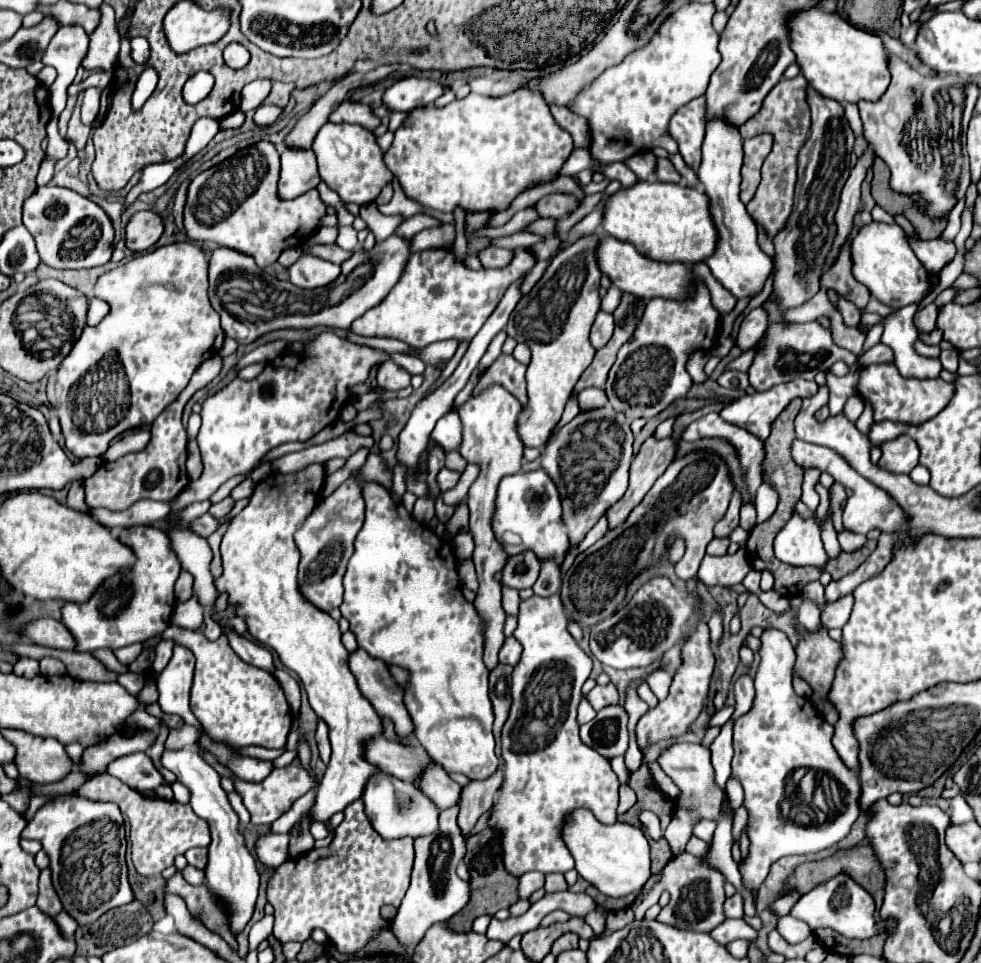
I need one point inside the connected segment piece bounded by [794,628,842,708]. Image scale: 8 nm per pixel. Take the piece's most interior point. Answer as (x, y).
(818, 656)

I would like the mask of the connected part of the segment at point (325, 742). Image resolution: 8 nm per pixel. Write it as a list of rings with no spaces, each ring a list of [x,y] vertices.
[[[323,720],[318,722],[316,744],[318,744],[319,756],[322,758],[322,762],[328,764],[328,760],[330,760],[330,740],[328,740],[328,726]]]

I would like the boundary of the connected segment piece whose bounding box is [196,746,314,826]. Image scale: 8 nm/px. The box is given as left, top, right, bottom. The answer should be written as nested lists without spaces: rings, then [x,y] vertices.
[[[196,746],[196,750],[198,750],[198,754],[202,754],[202,758],[204,758],[210,766],[214,766],[214,770],[216,770],[220,776],[228,776],[228,778],[234,782],[234,790],[240,794],[244,806],[248,808],[248,812],[250,812],[250,816],[252,816],[252,824],[270,826],[270,824],[272,824],[274,820],[278,820],[286,810],[290,810],[290,806],[292,806],[300,796],[304,796],[304,794],[314,786],[314,780],[310,778],[310,774],[308,774],[302,766],[294,766],[294,764],[272,770],[272,774],[270,774],[268,778],[264,778],[262,782],[246,782],[246,780],[236,778],[236,776],[232,774],[232,770],[230,770],[226,764],[218,762],[218,758],[214,758],[214,756],[210,754],[210,750],[206,750],[206,748],[202,748],[202,746]]]

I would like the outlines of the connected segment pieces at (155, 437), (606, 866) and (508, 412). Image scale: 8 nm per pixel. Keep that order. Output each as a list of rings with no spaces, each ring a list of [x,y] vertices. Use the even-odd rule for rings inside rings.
[[[216,354],[216,358],[206,360],[194,372],[190,384],[182,390],[178,400],[174,400],[172,406],[166,408],[154,420],[152,440],[144,450],[134,452],[134,454],[126,454],[114,462],[104,462],[90,478],[84,480],[86,504],[90,508],[108,508],[112,512],[116,512],[116,510],[120,512],[120,510],[130,508],[138,500],[158,500],[158,502],[172,500],[176,494],[180,494],[188,486],[188,482],[190,482],[188,472],[186,472],[188,450],[186,450],[186,430],[182,426],[182,410],[196,390],[204,388],[210,380],[214,380],[218,376],[220,368],[222,368],[220,354]]]
[[[574,810],[566,818],[562,838],[576,860],[578,874],[596,886],[602,894],[620,898],[640,890],[650,878],[650,846],[642,828],[616,822],[600,824],[590,810]]]
[[[492,386],[490,390],[484,390],[476,398],[468,398],[466,404],[460,406],[458,414],[464,426],[462,432],[462,444],[460,444],[460,454],[468,462],[480,464],[480,476],[468,490],[468,508],[470,508],[470,532],[474,534],[476,550],[474,550],[474,564],[480,580],[480,590],[474,600],[474,606],[484,622],[484,664],[488,668],[494,668],[498,664],[498,652],[504,642],[504,620],[506,612],[502,610],[500,604],[500,582],[494,578],[506,564],[506,550],[502,550],[494,530],[492,530],[492,516],[496,510],[496,494],[500,480],[506,474],[514,474],[522,470],[522,460],[524,460],[524,448],[522,440],[518,438],[518,414],[520,414],[520,404],[518,400],[508,394],[502,386]]]

